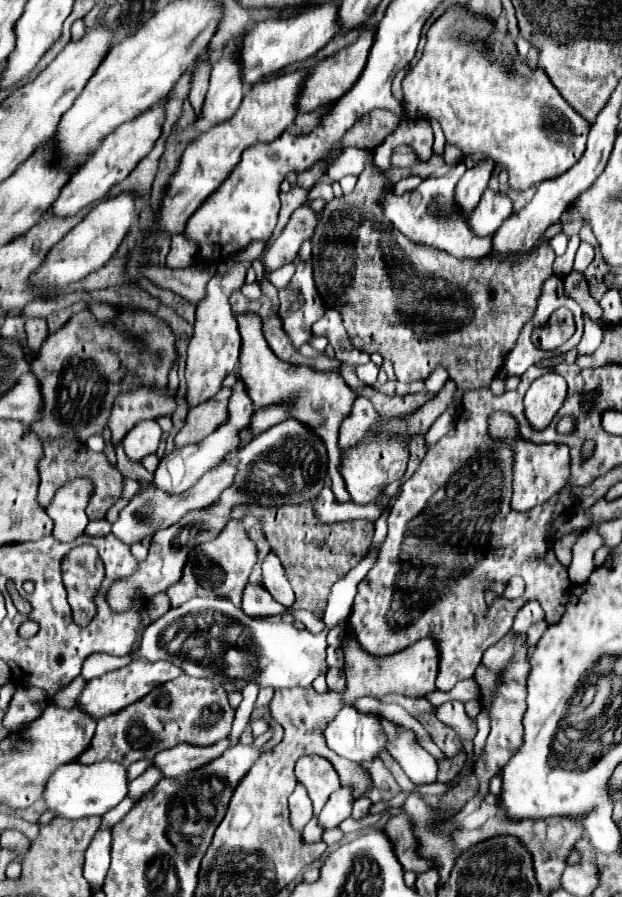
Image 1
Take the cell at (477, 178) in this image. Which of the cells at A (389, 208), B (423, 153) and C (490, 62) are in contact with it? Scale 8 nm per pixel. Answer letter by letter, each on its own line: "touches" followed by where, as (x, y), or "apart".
A: touches (454, 195)
B: apart
C: touches (491, 158)

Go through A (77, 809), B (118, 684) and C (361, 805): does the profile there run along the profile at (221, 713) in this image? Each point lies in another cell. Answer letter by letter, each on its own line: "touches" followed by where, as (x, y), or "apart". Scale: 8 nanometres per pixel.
A: touches (103, 760)
B: touches (141, 698)
C: apart

